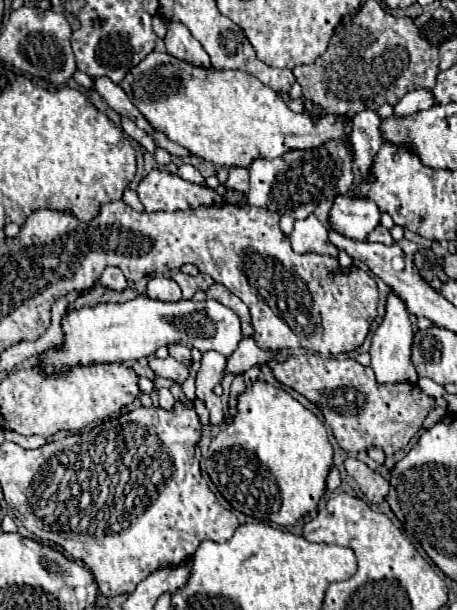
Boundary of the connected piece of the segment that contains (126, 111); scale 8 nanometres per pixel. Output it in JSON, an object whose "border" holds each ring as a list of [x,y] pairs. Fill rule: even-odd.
{"border":[[[99,78],[99,80],[95,80],[95,88],[97,88],[97,92],[101,94],[101,98],[109,104],[109,108],[113,108],[117,114],[131,118],[131,120],[133,120],[141,130],[145,130],[147,134],[155,132],[155,128],[147,122],[147,118],[131,104],[131,100],[127,98],[127,94],[123,92],[121,86],[113,84],[113,82],[107,80],[107,78]]]}

